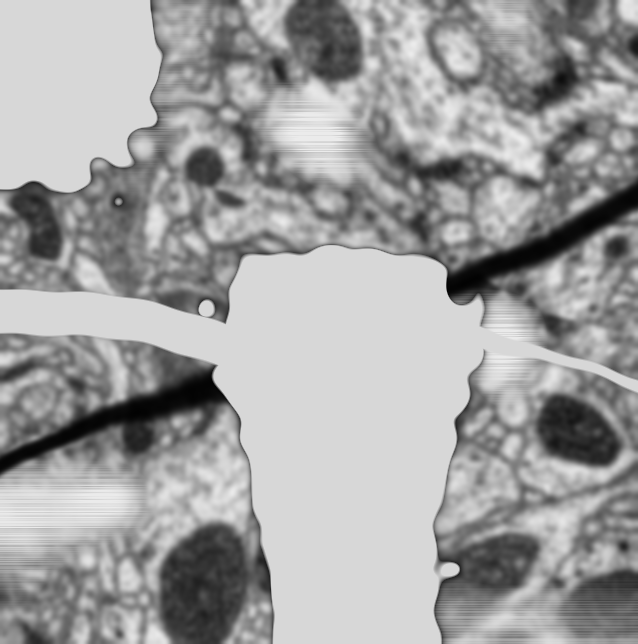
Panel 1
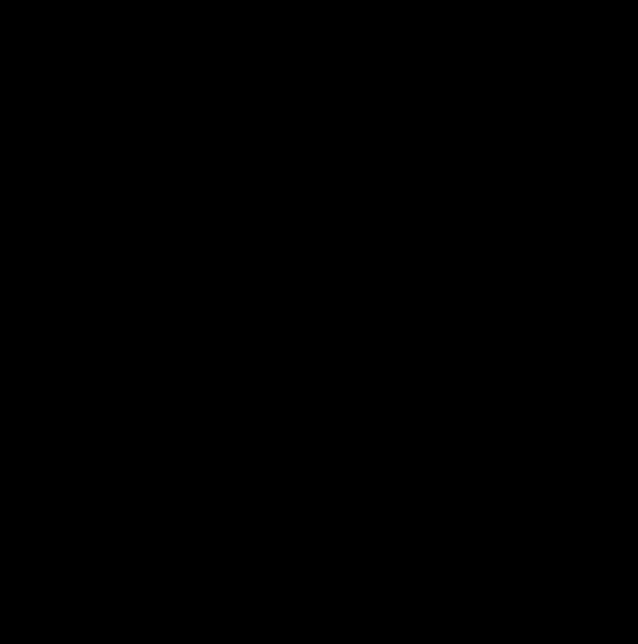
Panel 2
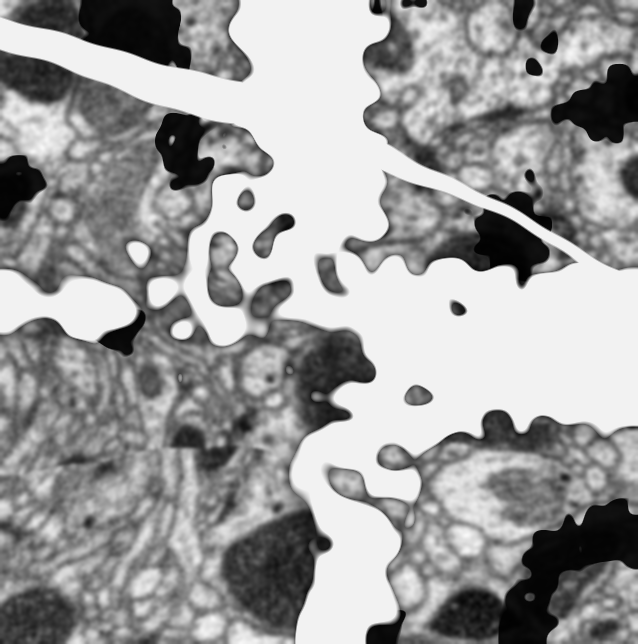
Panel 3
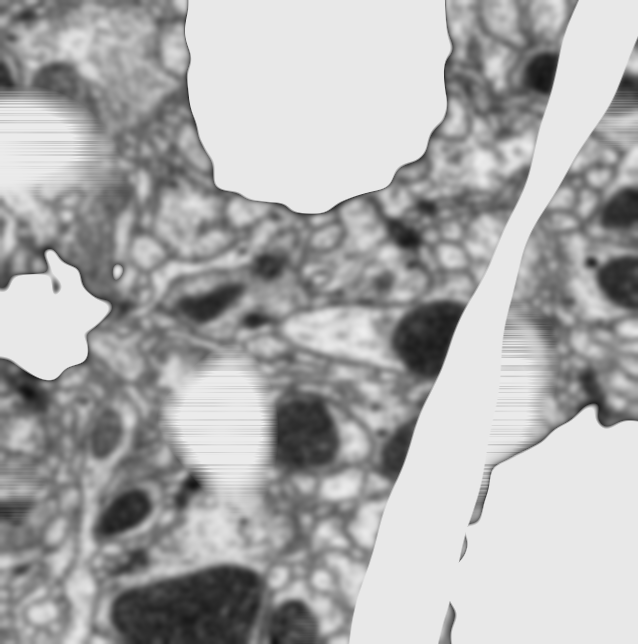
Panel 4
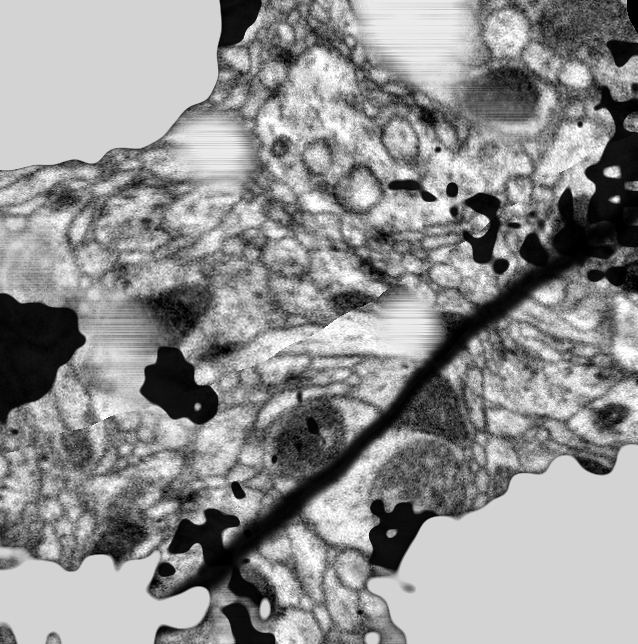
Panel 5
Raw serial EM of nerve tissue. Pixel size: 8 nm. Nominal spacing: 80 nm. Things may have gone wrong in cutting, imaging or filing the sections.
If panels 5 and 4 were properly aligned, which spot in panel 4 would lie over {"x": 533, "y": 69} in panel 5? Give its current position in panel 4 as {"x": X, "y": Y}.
{"x": 631, "y": 73}

